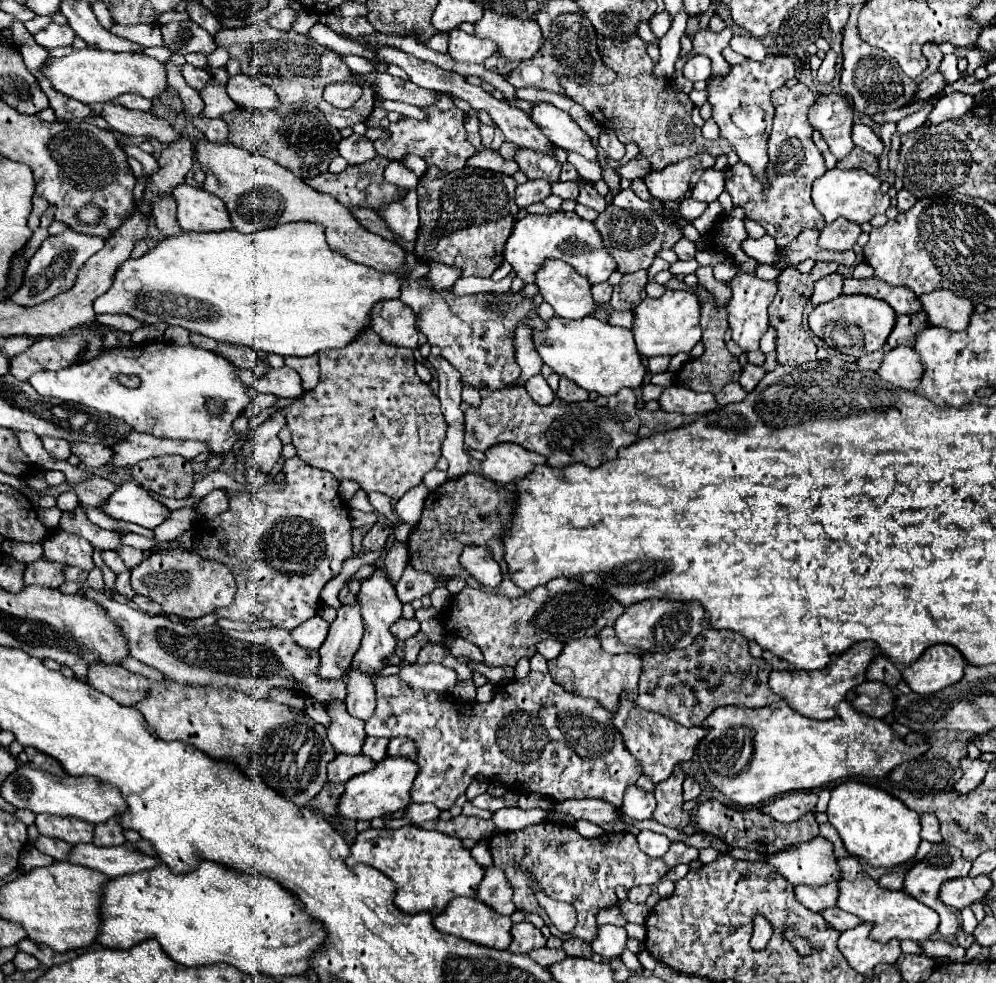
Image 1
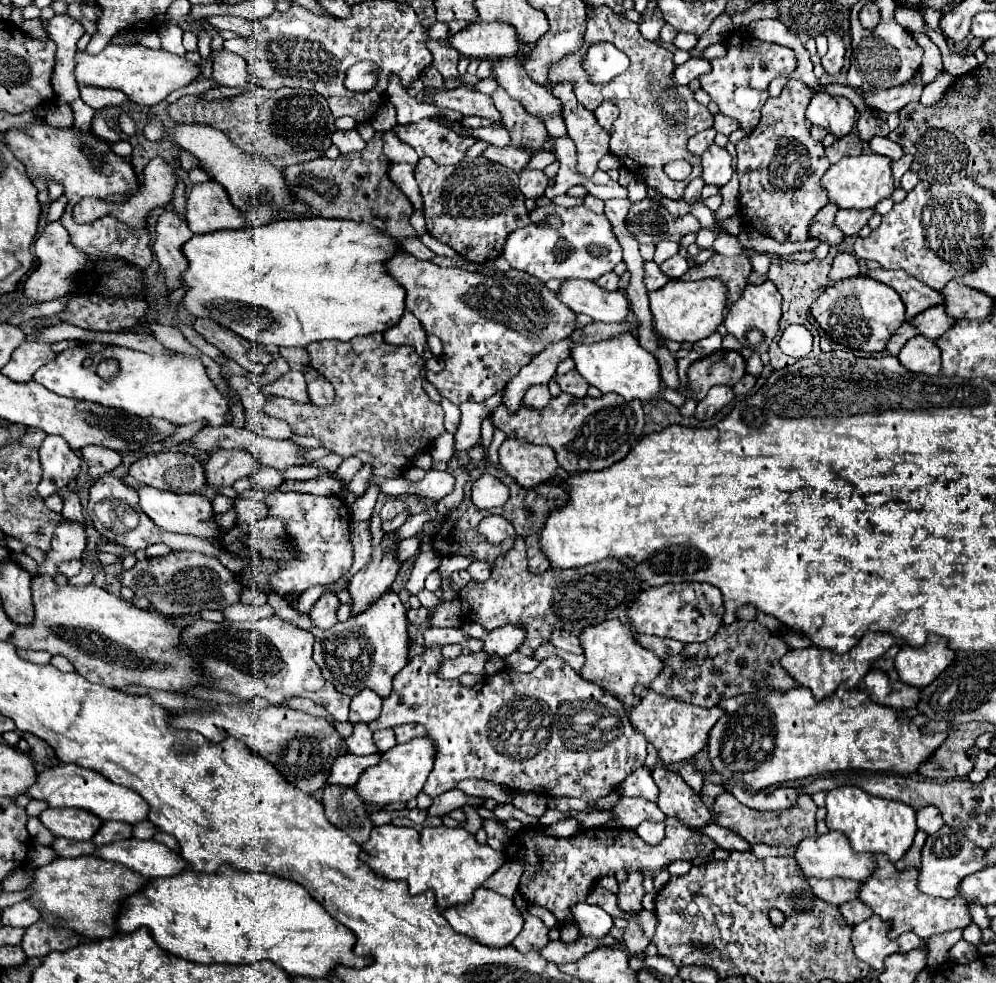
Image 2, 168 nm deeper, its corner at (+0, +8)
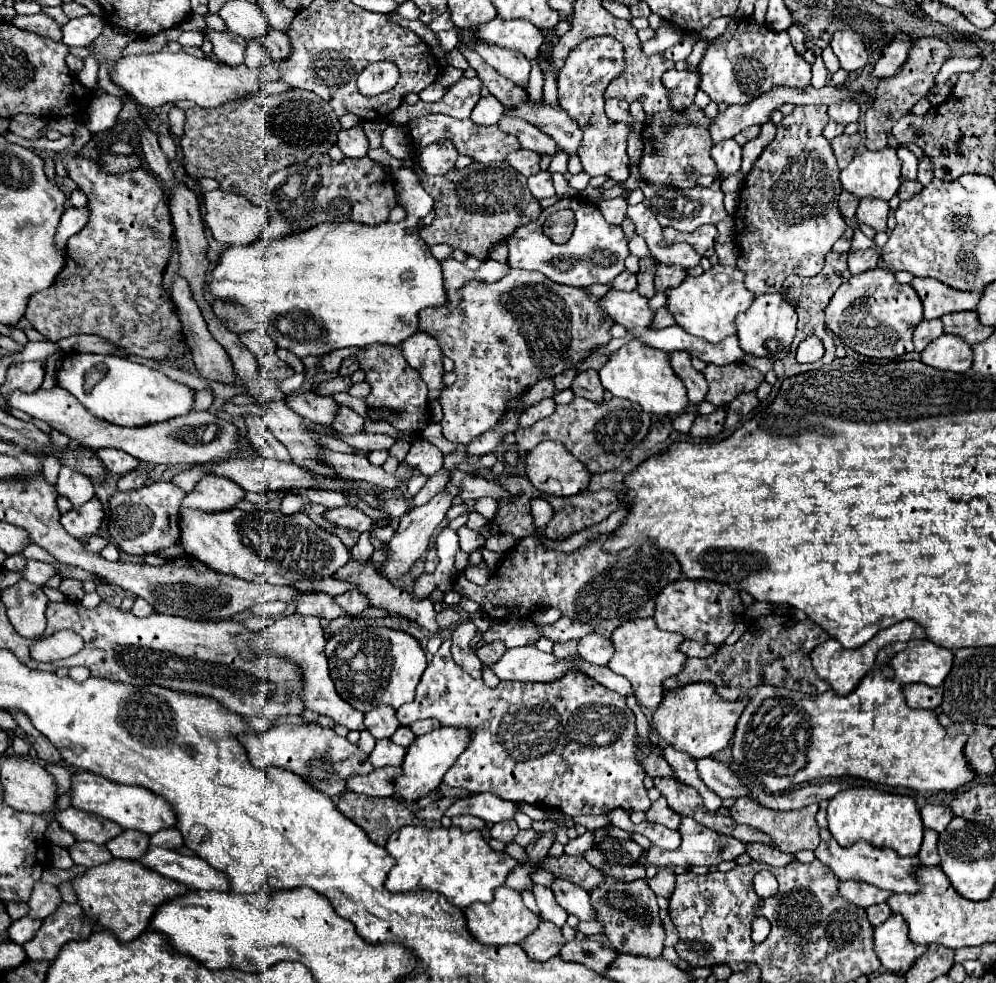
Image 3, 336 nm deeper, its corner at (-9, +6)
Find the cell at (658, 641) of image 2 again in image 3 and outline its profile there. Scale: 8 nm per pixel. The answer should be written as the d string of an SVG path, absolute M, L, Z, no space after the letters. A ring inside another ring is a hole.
M685 641L679 647L687 657L709 657L713 653L717 653L719 645L713 643L697 643L697 641Z

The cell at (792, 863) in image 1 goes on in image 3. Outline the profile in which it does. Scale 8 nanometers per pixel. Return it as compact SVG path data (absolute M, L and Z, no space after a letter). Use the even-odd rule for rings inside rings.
M821 841L819 847L815 849L815 855L821 863L829 865L833 873L843 881L843 879L853 879L853 881L863 881L871 883L879 889L887 889L893 893L917 893L919 883L915 879L915 871L921 867L919 857L899 857L893 849L879 849L873 847L865 841L857 841L857 845L851 845L849 849L837 845L837 841Z

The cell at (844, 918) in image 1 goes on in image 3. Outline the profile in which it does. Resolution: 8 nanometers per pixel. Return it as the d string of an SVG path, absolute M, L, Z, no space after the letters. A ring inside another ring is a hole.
M887 903L873 905L873 907L869 907L869 909L867 909L867 917L869 917L871 925L873 925L873 927L877 927L877 925L881 925L883 921L887 921L887 919L891 917L891 909L889 909L889 905L887 905Z

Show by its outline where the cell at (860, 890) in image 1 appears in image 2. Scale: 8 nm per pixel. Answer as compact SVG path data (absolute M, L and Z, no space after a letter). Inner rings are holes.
M874 853L876 869L874 873L860 885L858 899L868 905L874 913L878 913L884 921L890 921L890 937L898 939L904 931L912 931L922 939L928 939L934 933L944 933L952 929L964 929L972 919L968 915L968 899L952 897L938 899L916 891L916 869L906 869L902 873L884 857L884 853Z

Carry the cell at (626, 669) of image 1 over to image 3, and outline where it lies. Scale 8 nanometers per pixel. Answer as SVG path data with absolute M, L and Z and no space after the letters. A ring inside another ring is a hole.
M647 617L619 625L613 631L611 641L615 645L615 655L607 667L631 681L635 697L641 707L657 709L663 699L663 687L661 687L663 679L669 675L677 675L687 661L687 655L679 651L679 645L685 641L685 637L679 633L661 631L653 621L653 617Z

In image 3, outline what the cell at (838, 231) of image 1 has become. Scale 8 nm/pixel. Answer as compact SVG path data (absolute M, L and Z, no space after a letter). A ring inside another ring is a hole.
M863 199L857 207L857 221L863 225L873 227L875 231L887 231L887 215L889 215L889 203L881 199Z

